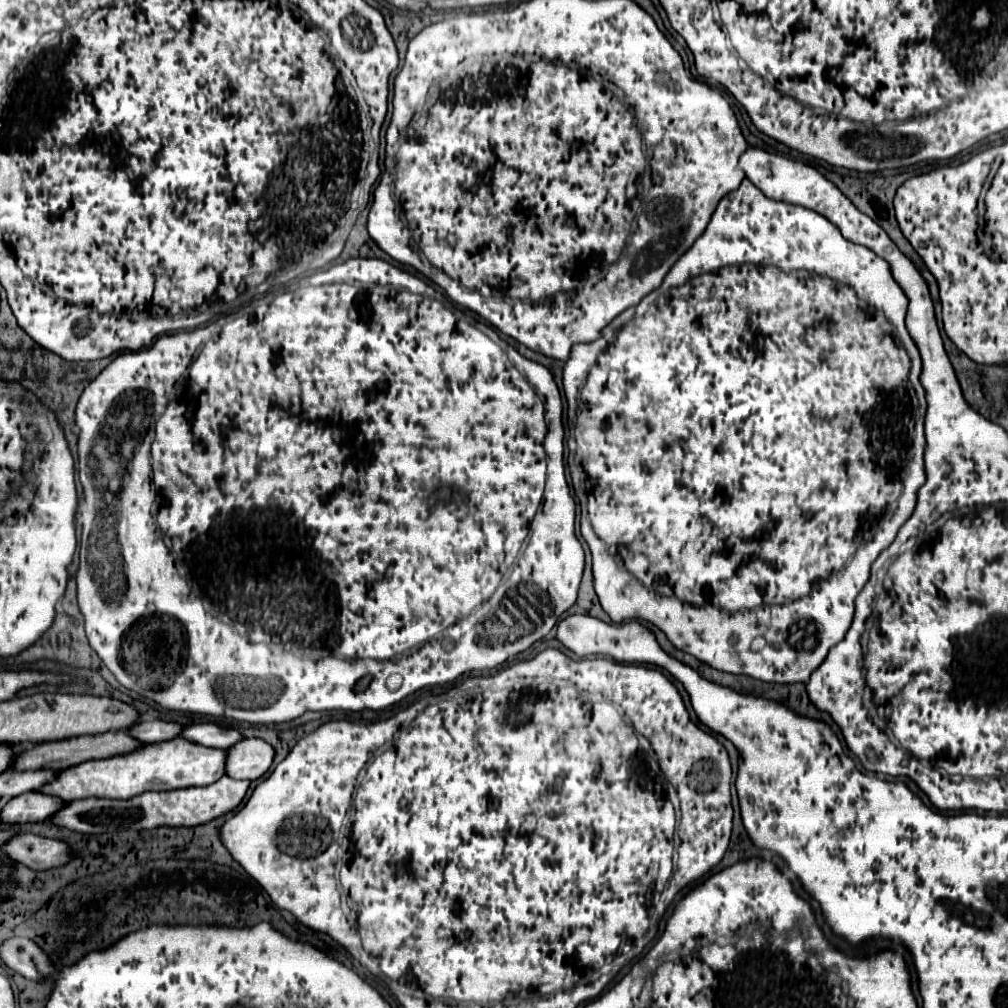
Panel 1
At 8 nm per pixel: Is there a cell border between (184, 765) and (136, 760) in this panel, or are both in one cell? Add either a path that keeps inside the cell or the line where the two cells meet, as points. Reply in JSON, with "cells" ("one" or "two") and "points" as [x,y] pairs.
{"cells":"one","points":[[160,764]]}

